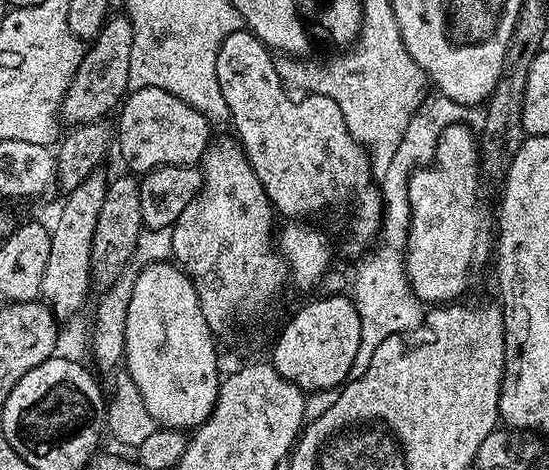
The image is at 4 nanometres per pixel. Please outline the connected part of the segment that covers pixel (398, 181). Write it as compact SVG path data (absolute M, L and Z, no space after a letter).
M441 92L431 93L420 104L420 108L408 120L408 128L404 131L404 140L396 148L396 156L392 156L392 165L388 168L388 176L380 179L380 193L384 203L382 215L381 237L390 242L401 243L410 228L410 201L408 200L408 184L410 176L419 166L427 165L433 159L434 150L438 146L438 138L444 128L457 126L468 114L467 107L454 102L447 94Z

